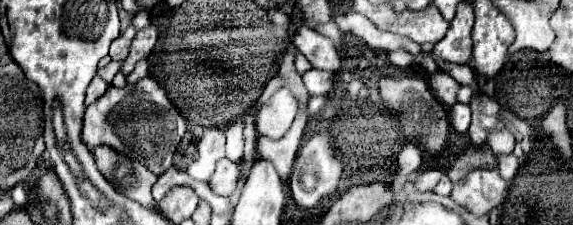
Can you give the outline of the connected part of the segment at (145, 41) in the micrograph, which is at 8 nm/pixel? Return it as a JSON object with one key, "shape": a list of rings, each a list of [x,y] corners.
{"shape":[[[148,25],[146,29],[140,29],[136,33],[136,37],[132,39],[132,47],[130,47],[130,53],[128,57],[122,61],[122,67],[120,67],[120,73],[124,75],[130,75],[136,67],[138,61],[142,59],[148,59],[154,45],[156,45],[156,39],[158,39],[158,27],[156,25]]]}

